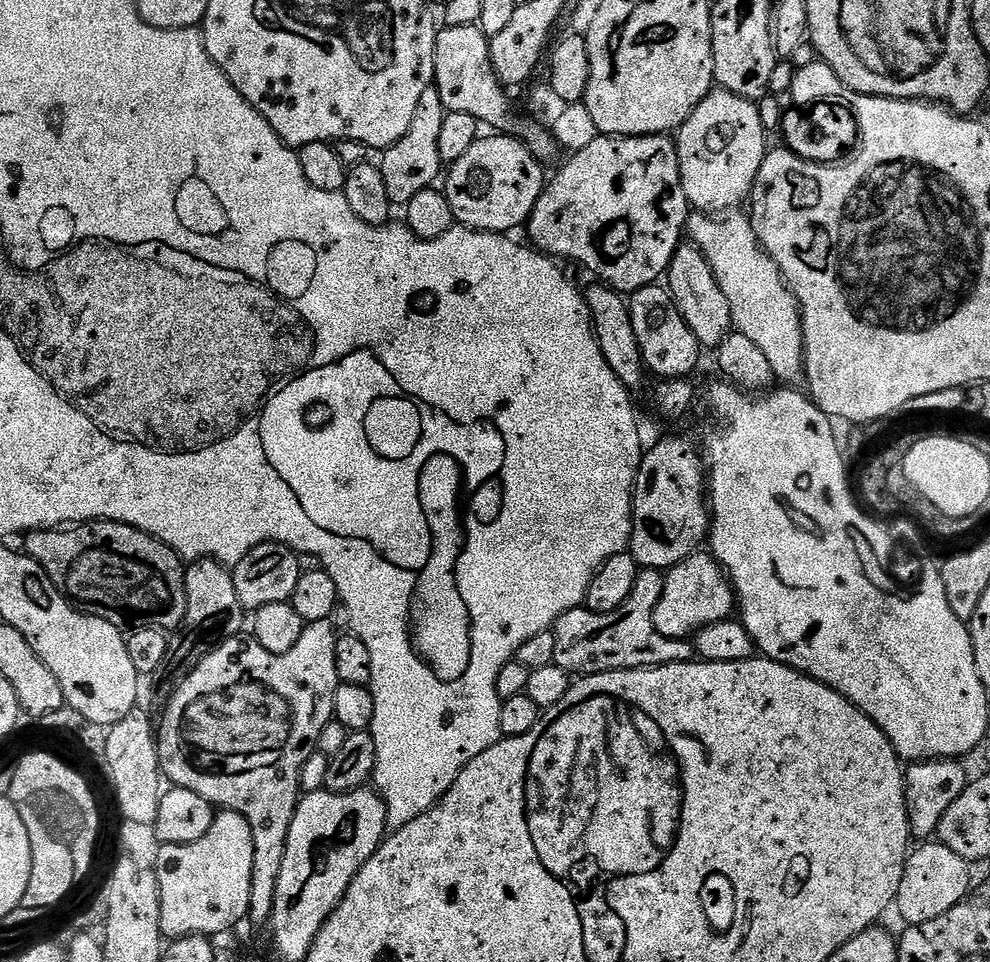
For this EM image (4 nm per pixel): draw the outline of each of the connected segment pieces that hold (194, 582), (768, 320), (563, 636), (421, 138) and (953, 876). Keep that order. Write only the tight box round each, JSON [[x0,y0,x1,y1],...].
[[170,560,246,674],[687,214,804,386],[554,568,697,676],[378,86,445,206],[894,842,972,926]]

